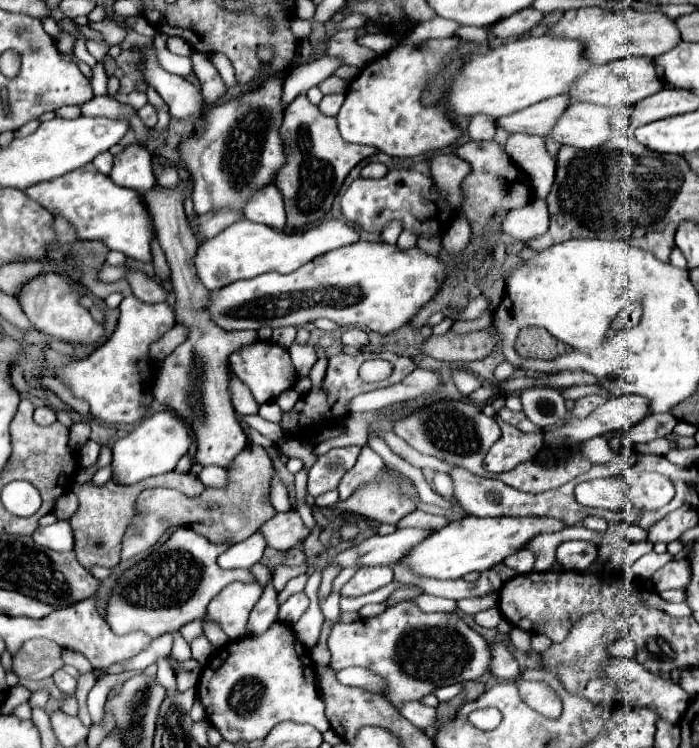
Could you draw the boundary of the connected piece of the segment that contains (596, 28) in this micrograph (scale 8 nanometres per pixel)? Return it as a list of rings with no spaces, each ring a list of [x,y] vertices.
[[[583,7],[565,11],[561,21],[549,29],[549,33],[559,37],[581,39],[585,45],[585,57],[599,65],[605,61],[641,55],[641,57],[659,57],[661,53],[671,51],[681,41],[681,31],[677,21],[667,17],[661,11],[635,11],[635,9],[603,9],[603,7]]]

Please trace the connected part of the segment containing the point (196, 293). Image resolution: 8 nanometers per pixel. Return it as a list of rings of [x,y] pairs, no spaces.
[[[189,179],[187,183],[179,181],[175,189],[155,185],[153,189],[149,189],[149,193],[145,193],[145,201],[151,211],[159,243],[171,267],[171,287],[177,295],[177,323],[189,329],[187,339],[169,357],[163,359],[163,369],[155,383],[155,399],[159,403],[165,403],[171,411],[179,413],[179,417],[193,429],[197,437],[195,461],[199,465],[219,465],[223,469],[229,469],[233,465],[233,459],[241,453],[241,449],[245,449],[247,437],[237,421],[237,415],[233,413],[231,397],[227,391],[227,359],[235,347],[249,345],[253,339],[257,339],[257,333],[223,331],[219,325],[215,325],[207,311],[211,293],[205,289],[205,285],[201,285],[195,273],[193,257],[197,253],[199,243],[193,237],[183,211],[183,201],[191,189],[193,181]]]

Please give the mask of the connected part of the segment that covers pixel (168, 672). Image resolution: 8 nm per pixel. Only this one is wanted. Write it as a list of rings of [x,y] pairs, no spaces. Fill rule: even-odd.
[[[159,657],[159,659],[157,659],[157,667],[159,667],[159,671],[157,671],[157,681],[159,681],[165,689],[175,689],[175,673],[173,673],[169,661],[167,661],[165,657]]]

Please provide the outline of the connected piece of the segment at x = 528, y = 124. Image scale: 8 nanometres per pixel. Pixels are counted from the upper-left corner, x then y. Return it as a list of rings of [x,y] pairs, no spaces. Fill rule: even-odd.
[[[551,97],[549,101],[539,101],[529,109],[517,111],[513,115],[497,119],[497,123],[509,133],[527,133],[527,135],[549,135],[561,113],[573,103],[571,97]]]

